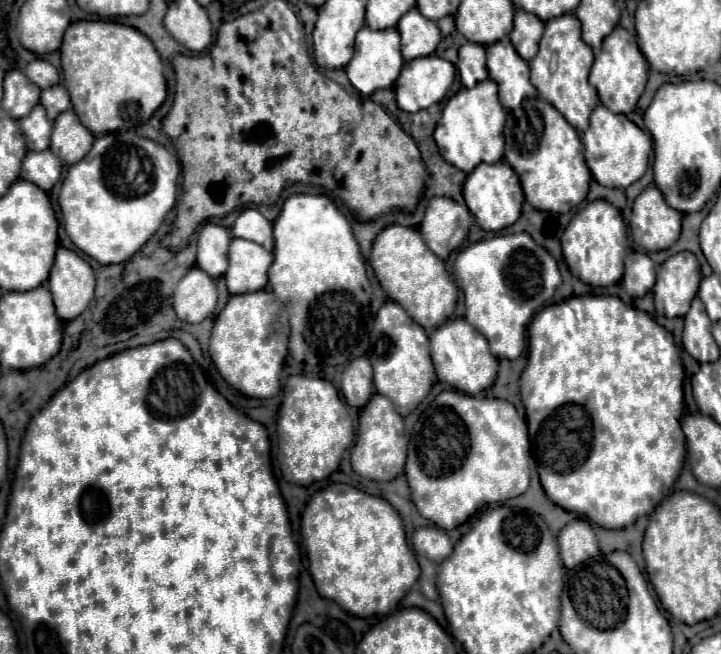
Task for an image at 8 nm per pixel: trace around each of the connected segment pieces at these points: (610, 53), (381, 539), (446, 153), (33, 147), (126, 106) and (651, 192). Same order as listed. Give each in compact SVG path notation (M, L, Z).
M617 25L613 29L613 33L609 37L605 37L603 49L595 57L595 63L589 73L589 83L597 89L599 99L607 109L611 109L613 113L627 115L635 109L639 97L645 91L647 73L649 73L649 65L647 65L647 59L643 57L643 53L639 51L635 37L627 29Z
M333 483L317 491L301 515L301 535L309 557L311 577L319 595L323 599L335 601L343 611L355 617L391 613L405 597L405 593L413 587L413 583L419 579L421 569L415 559L415 553L407 545L399 513L385 499L367 495L351 485Z
M485 79L473 89L461 89L447 101L433 137L443 159L449 165L471 173L471 169L475 169L475 165L483 161L497 163L503 159L503 125L505 109L497 99L495 81Z
M37 105L27 117L19 119L19 127L27 139L27 149L29 151L43 151L49 149L49 137L53 123L47 121L43 105Z
M113 21L71 23L61 45L61 69L73 111L93 135L137 129L167 97L163 61L139 29Z
M649 185L633 203L633 215L629 219L629 229L637 245L647 251L669 249L681 235L683 213L671 209L663 193Z

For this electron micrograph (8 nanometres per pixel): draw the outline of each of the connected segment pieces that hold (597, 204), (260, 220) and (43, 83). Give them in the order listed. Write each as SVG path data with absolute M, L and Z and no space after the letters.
M595 199L581 209L567 225L563 237L563 255L569 271L591 287L609 287L623 277L623 255L627 247L627 225L621 211L605 199Z
M247 207L231 227L233 237L249 239L265 247L267 251L273 249L273 223L265 219L255 207Z
M43 59L31 61L31 63L27 65L27 69L25 69L25 75L27 75L35 85L39 85L41 89L47 89L47 87L59 83L59 71L57 71L51 63L47 63L47 61L43 61Z

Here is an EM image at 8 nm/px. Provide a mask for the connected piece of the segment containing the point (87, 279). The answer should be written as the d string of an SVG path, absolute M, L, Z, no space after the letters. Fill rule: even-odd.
M65 247L57 249L55 265L47 283L61 321L71 321L81 315L95 293L95 275L91 265Z

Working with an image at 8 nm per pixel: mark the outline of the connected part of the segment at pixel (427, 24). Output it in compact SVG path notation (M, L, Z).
M417 9L407 11L397 25L401 33L401 49L405 61L411 61L415 57L433 55L435 47L441 39L441 31L435 21L425 19Z

